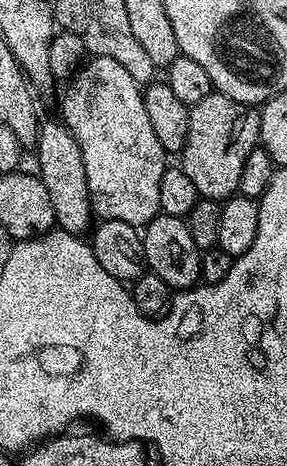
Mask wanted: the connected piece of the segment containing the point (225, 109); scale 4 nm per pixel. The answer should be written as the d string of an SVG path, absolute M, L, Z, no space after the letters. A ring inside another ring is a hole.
M216 91L192 105L187 143L181 148L179 167L190 177L191 183L195 183L198 198L224 202L234 196L239 190L243 163L247 163L247 155L258 148L260 136L261 114L254 106L244 105Z

